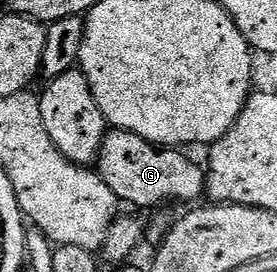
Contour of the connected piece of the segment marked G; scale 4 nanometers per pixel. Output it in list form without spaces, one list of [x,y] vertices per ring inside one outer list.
[[[115,128],[109,129],[104,136],[98,159],[98,173],[106,180],[106,188],[114,192],[121,203],[129,202],[132,206],[160,206],[163,202],[192,202],[195,198],[204,198],[206,194],[206,170],[203,165],[191,162],[186,155],[176,148],[161,148],[152,142],[142,140],[134,132]]]

